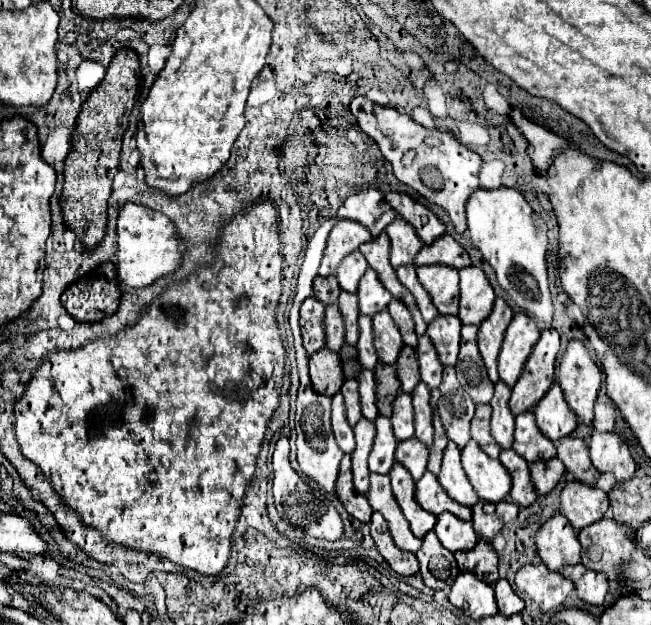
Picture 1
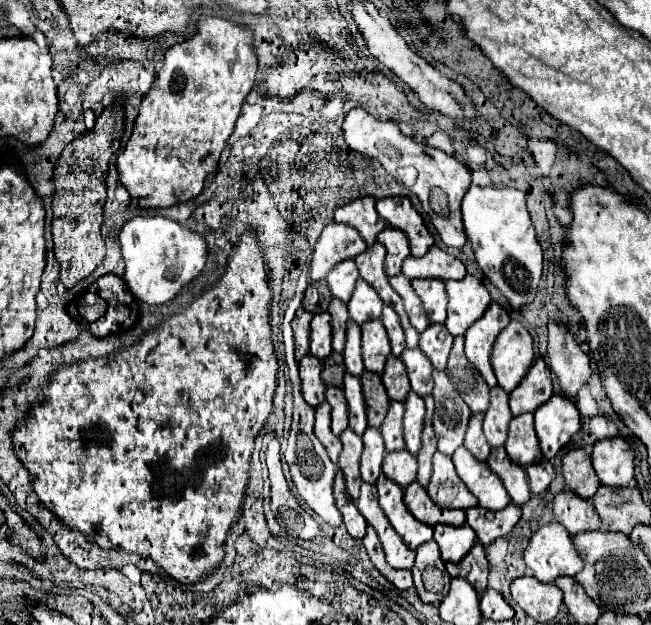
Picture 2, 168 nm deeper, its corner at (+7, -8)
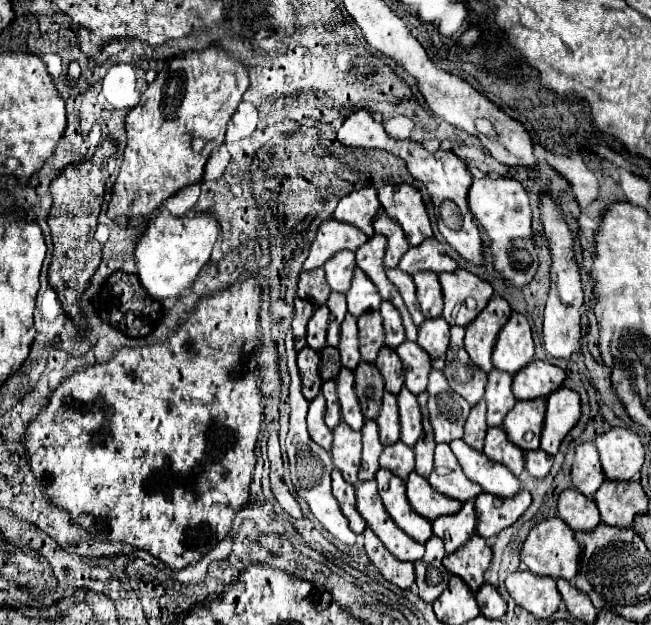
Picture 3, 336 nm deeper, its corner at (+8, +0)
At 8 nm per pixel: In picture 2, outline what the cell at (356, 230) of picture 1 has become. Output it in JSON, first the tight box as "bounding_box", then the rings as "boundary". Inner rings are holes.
{"bounding_box":[311,222,367,282],"boundary":[[[337,222],[329,224],[327,228],[323,228],[323,234],[319,236],[311,256],[311,280],[315,282],[325,278],[335,264],[347,258],[355,258],[357,254],[365,252],[365,248],[367,246],[361,240],[359,232],[355,232],[351,226]]]}

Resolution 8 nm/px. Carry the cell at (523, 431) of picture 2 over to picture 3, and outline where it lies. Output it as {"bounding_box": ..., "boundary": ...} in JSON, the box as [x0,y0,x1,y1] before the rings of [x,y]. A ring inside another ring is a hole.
{"bounding_box":[504,400,546,450],"boundary":[[[518,400],[504,418],[504,430],[508,434],[508,440],[522,450],[538,450],[544,412],[546,400]]]}

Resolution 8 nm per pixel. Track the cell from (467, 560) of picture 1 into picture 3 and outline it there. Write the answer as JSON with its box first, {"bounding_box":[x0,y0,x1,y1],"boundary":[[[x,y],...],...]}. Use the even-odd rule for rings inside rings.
{"bounding_box":[444,534,492,592],"boundary":[[[474,534],[464,548],[458,548],[444,558],[444,566],[450,574],[460,576],[472,592],[478,592],[478,588],[484,584],[484,572],[488,570],[490,560],[492,548],[482,536]]]}

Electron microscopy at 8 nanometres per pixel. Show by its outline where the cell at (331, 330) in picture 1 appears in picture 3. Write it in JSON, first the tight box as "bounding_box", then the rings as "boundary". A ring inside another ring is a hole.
{"bounding_box":[306,306,330,352],"boundary":[[[318,306],[314,316],[310,318],[308,322],[308,334],[306,334],[306,340],[308,340],[308,346],[316,352],[320,352],[324,346],[326,346],[326,326],[328,326],[328,316],[330,316],[330,310],[326,306]]]}

